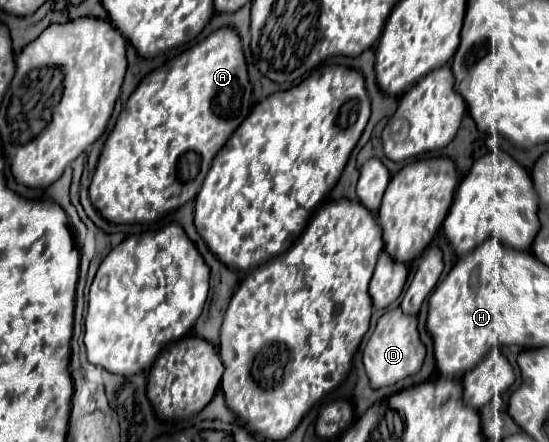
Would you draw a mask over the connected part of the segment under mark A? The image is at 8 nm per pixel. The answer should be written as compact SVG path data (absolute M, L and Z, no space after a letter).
M220 27L214 33L210 33L202 43L196 43L194 47L182 51L178 57L166 61L162 67L150 71L140 85L134 89L134 93L130 95L130 99L126 101L110 137L104 143L104 149L100 153L96 171L92 175L92 183L90 183L90 201L92 205L102 213L104 219L112 221L112 223L150 223L156 221L158 217L162 217L168 211L174 211L178 207L182 207L186 201L194 199L194 195L200 191L200 185L208 173L208 167L214 159L214 155L222 149L222 145L228 141L228 137L234 133L234 129L244 121L244 117L250 113L250 105L252 105L252 85L248 81L248 71L246 71L246 59L242 53L242 41L240 35L234 31L234 27Z

